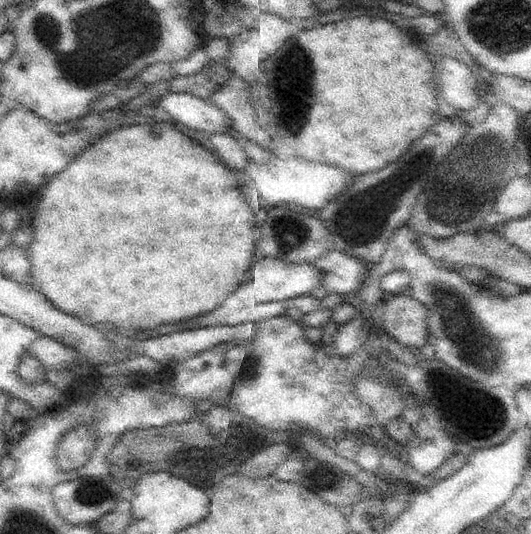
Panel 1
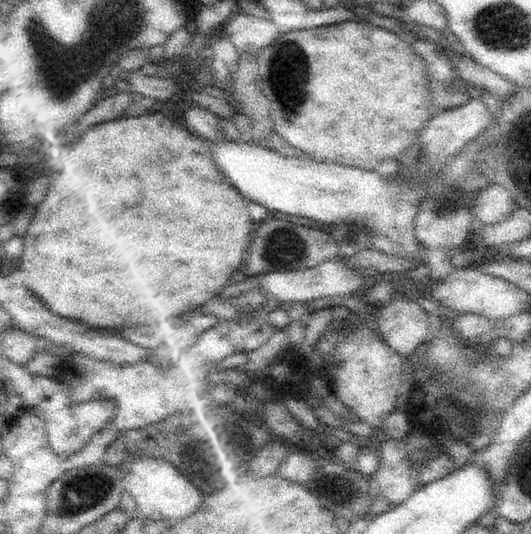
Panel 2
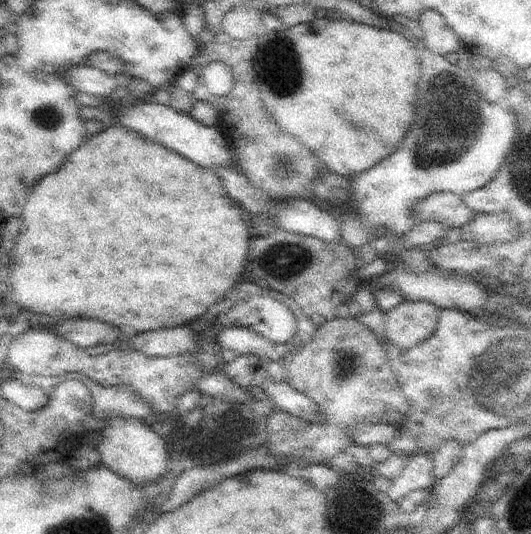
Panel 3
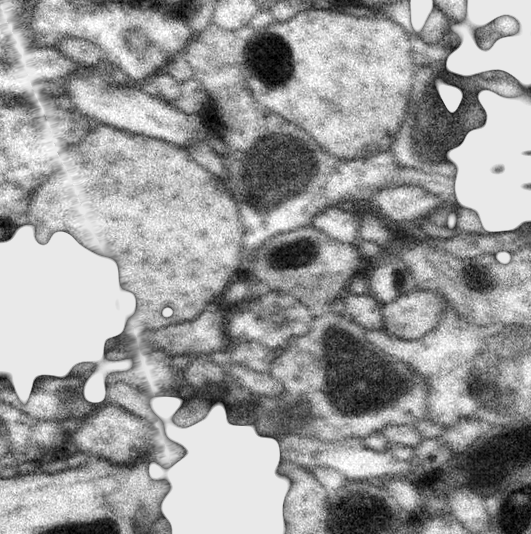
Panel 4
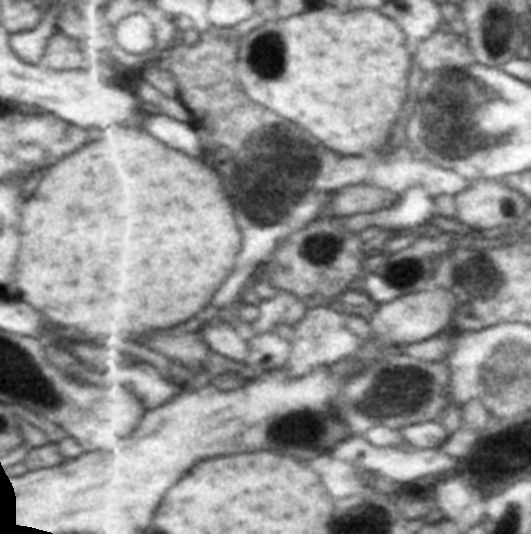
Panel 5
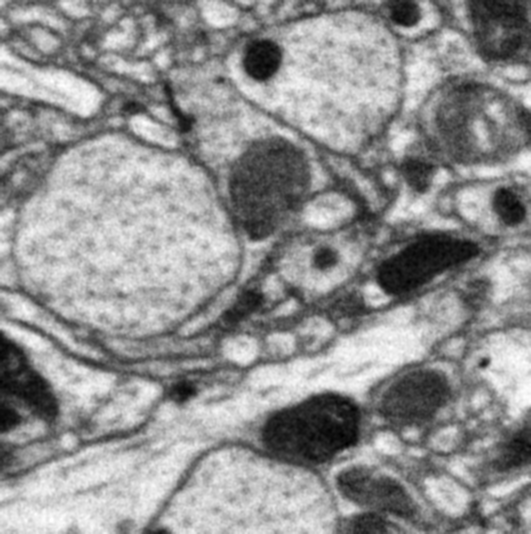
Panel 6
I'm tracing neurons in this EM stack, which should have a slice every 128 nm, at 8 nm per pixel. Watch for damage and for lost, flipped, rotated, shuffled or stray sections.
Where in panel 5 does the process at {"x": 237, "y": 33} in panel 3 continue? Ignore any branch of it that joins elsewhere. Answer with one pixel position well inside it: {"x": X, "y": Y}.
{"x": 230, "y": 8}

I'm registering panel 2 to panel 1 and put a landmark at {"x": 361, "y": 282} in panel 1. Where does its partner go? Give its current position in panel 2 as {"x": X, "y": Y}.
{"x": 357, "y": 287}

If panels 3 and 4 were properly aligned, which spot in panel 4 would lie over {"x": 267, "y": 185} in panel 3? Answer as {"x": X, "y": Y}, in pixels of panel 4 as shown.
{"x": 265, "y": 180}

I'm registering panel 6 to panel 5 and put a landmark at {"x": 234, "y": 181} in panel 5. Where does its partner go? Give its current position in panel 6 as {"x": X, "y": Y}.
{"x": 234, "y": 187}

